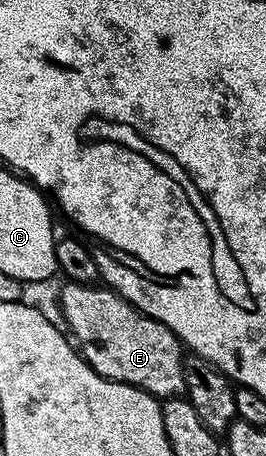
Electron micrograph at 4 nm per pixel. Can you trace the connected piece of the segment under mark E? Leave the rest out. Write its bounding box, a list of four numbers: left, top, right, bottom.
[59,283,186,399]

